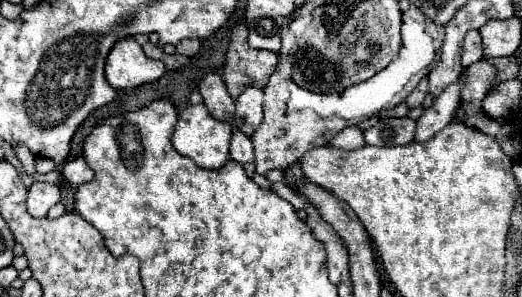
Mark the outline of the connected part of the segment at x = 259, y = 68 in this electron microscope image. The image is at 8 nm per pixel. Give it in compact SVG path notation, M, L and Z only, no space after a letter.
M240 22L230 36L226 64L222 68L222 78L228 86L232 98L242 92L242 86L254 84L264 88L268 84L270 74L278 62L278 54L270 50L252 50L248 46L248 28Z

